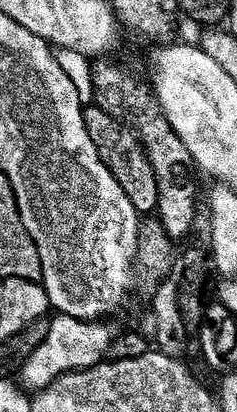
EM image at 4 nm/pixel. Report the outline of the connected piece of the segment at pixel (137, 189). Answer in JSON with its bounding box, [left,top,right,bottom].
[85,106,158,216]

